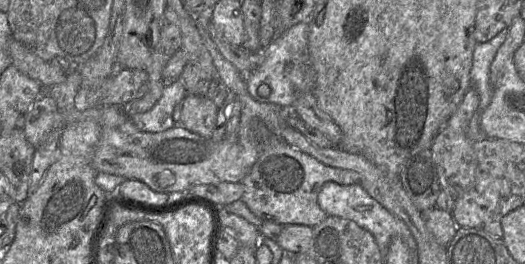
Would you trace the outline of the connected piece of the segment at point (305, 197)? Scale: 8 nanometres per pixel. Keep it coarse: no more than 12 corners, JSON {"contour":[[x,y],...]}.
{"contour":[[251,127],[259,157],[241,200],[261,221],[315,227],[326,182],[359,184]]}

